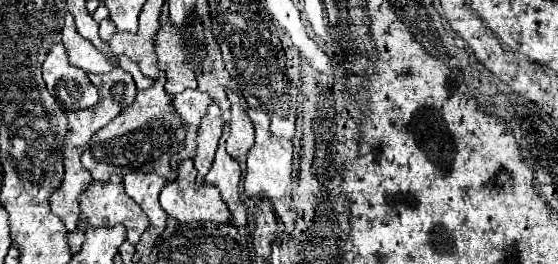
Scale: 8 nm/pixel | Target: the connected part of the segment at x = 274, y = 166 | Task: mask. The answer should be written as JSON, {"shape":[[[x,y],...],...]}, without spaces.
{"shape":[[[247,110],[247,114],[255,126],[255,144],[253,144],[253,148],[245,160],[245,168],[247,168],[245,184],[243,184],[245,194],[247,196],[265,196],[271,202],[277,220],[283,224],[285,234],[291,234],[295,230],[295,222],[297,222],[297,212],[293,208],[293,196],[291,196],[293,146],[291,146],[291,142],[281,140],[281,138],[271,134],[267,114],[263,114],[261,110]]]}

